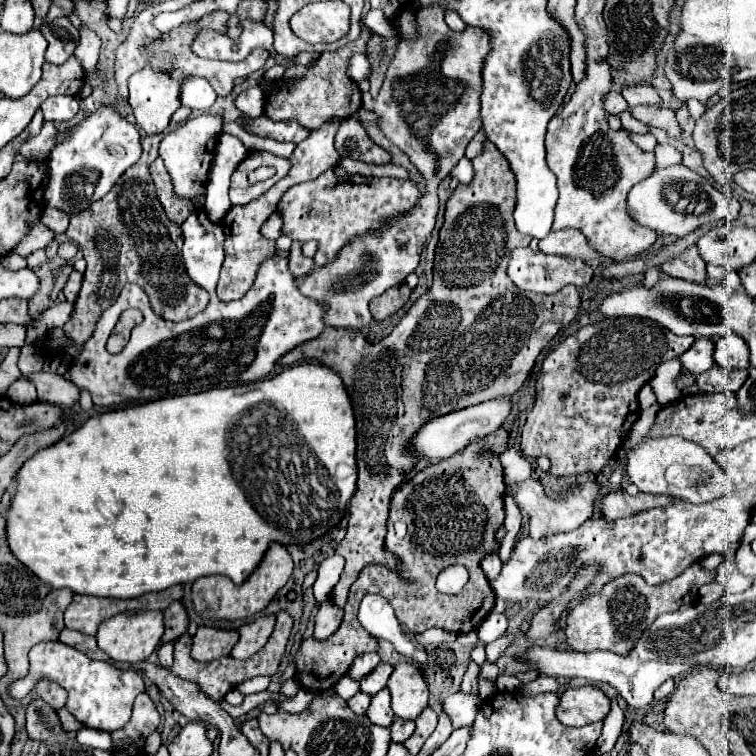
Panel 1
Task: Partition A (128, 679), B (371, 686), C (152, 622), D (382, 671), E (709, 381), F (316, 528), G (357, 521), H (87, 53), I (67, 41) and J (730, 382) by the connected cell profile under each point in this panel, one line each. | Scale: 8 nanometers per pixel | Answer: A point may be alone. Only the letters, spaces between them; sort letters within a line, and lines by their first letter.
A
B D
C
E J
F
G
H
I

